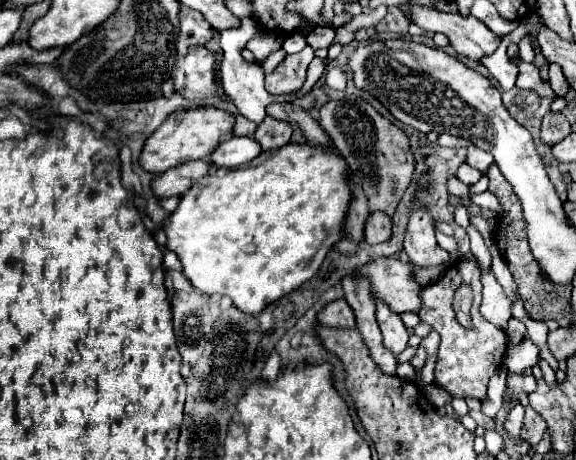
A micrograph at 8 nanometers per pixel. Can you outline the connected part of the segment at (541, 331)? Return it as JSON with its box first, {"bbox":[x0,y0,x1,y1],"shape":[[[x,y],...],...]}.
{"bbox":[513,294,558,371],"shape":[[[515,294],[515,302],[513,302],[513,316],[517,316],[526,326],[526,336],[540,349],[540,356],[546,360],[554,371],[558,369],[558,361],[550,352],[547,346],[548,328],[545,322],[535,321],[529,317],[523,308],[523,302],[519,298],[519,294]]]}

